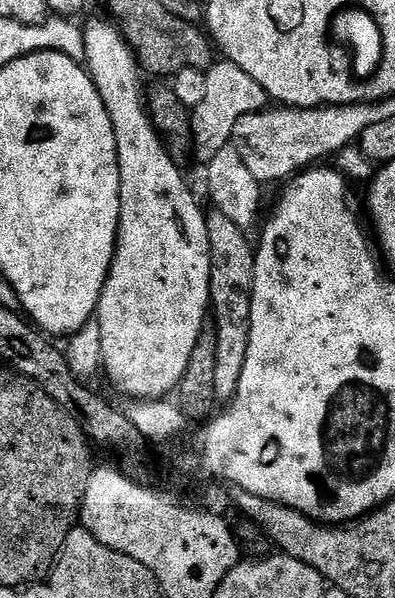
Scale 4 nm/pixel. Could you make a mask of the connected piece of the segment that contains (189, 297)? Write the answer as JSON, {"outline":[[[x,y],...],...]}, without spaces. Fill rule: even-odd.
{"outline":[[[104,17],[97,18],[94,22],[84,23],[85,32],[85,57],[84,65],[87,67],[90,76],[93,78],[95,88],[107,108],[107,116],[111,116],[111,128],[115,132],[115,144],[117,145],[117,155],[119,156],[119,180],[121,181],[121,203],[119,204],[119,228],[117,229],[117,247],[113,263],[109,269],[109,275],[105,281],[105,287],[101,293],[101,299],[97,305],[95,321],[102,330],[102,363],[104,373],[109,373],[109,378],[133,400],[161,400],[178,389],[183,380],[183,372],[187,372],[187,364],[191,361],[191,352],[195,352],[195,344],[199,340],[199,332],[207,320],[210,313],[209,289],[211,288],[211,268],[213,267],[213,258],[211,248],[209,247],[209,233],[205,223],[206,211],[201,211],[201,206],[197,203],[195,195],[189,191],[189,186],[185,183],[182,167],[176,166],[171,160],[168,150],[165,149],[164,141],[157,130],[153,127],[153,119],[149,116],[149,107],[147,105],[146,87],[141,87],[141,77],[143,71],[137,65],[137,55],[129,47],[121,31],[117,29],[112,21]]]}

